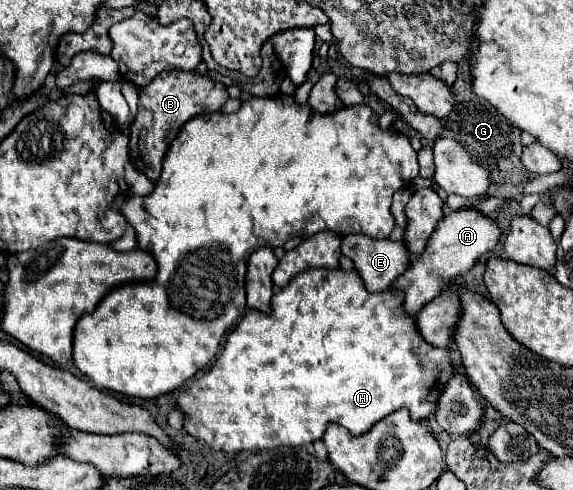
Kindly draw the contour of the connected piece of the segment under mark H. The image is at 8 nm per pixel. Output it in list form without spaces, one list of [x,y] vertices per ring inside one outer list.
[[[307,270],[301,272],[299,276],[295,276],[285,288],[277,290],[273,294],[273,314],[261,314],[257,310],[249,310],[239,324],[231,330],[231,334],[227,336],[225,348],[221,352],[221,356],[217,358],[217,362],[213,364],[213,368],[195,378],[187,390],[179,396],[179,408],[187,414],[185,420],[185,428],[191,436],[203,440],[205,444],[209,444],[215,450],[225,450],[225,452],[239,452],[239,450],[267,450],[267,448],[279,448],[279,446],[303,446],[309,442],[315,442],[323,436],[325,426],[329,422],[337,422],[341,426],[345,426],[351,434],[363,434],[367,432],[375,422],[379,422],[381,418],[385,418],[387,414],[399,410],[399,408],[407,408],[411,412],[411,418],[415,422],[421,422],[429,416],[435,414],[437,410],[437,402],[439,402],[439,392],[443,392],[443,388],[447,386],[447,382],[453,378],[453,364],[451,364],[451,350],[449,348],[435,348],[429,346],[429,342],[425,342],[425,338],[421,338],[421,334],[417,334],[417,324],[415,324],[415,316],[409,318],[409,314],[401,314],[401,298],[397,298],[397,294],[393,294],[391,290],[387,292],[377,292],[377,294],[369,294],[369,290],[365,290],[365,286],[361,286],[361,278],[357,278],[357,270]]]

